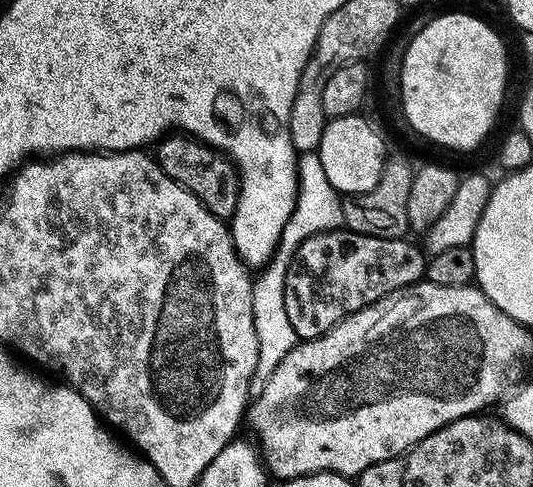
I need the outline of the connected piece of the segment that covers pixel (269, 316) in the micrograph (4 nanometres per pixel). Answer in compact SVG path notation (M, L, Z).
M316 152L300 153L297 162L297 201L295 210L283 226L281 241L278 242L273 257L260 269L253 282L253 313L255 314L255 338L259 338L259 362L257 363L258 381L264 382L275 374L275 366L287 358L289 351L298 344L298 338L291 322L287 318L285 305L285 279L291 266L294 254L307 238L320 232L331 232L340 229L345 223L343 218L342 197L327 182L327 173L323 170L323 162L319 162Z

